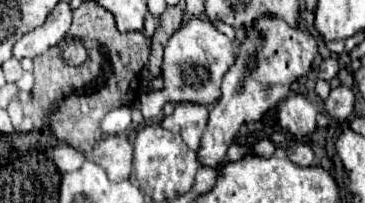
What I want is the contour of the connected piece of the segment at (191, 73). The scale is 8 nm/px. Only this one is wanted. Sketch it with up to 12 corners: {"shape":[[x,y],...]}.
{"shape":[[210,21],[184,23],[164,47],[164,89],[138,99],[212,105],[236,59]]}

